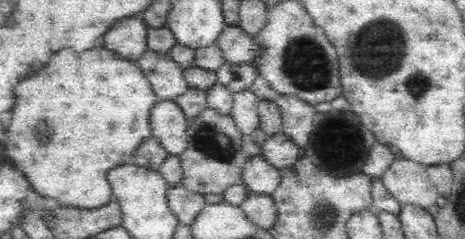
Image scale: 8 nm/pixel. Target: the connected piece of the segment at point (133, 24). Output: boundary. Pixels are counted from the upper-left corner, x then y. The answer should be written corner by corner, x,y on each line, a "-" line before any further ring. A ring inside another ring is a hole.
136,16
117,20
110,30
102,34
95,47
112,53
118,59
132,63
147,50
145,29

